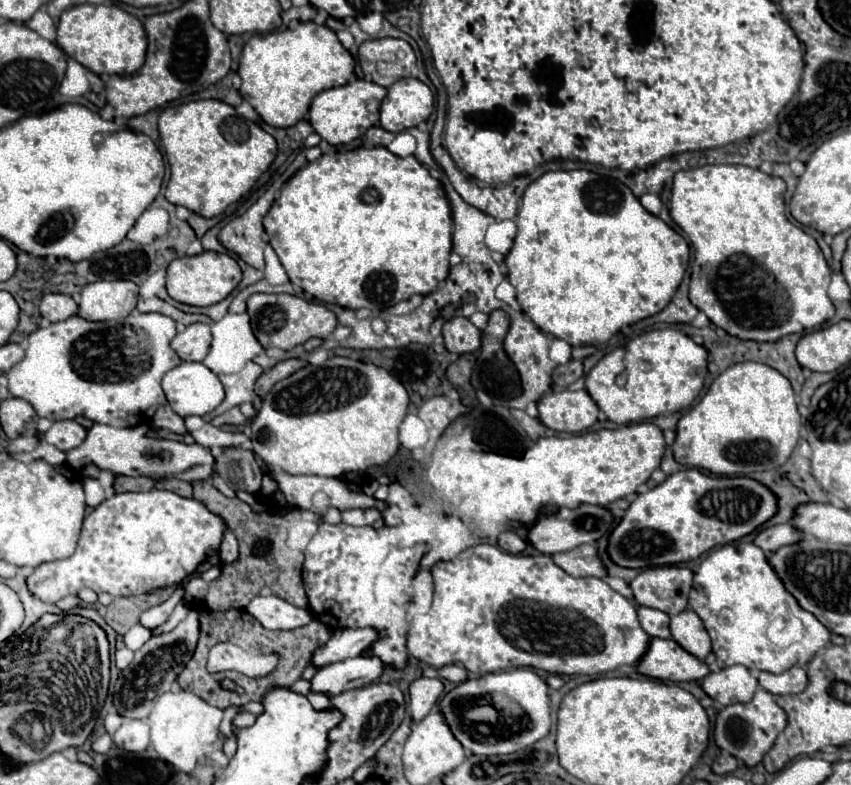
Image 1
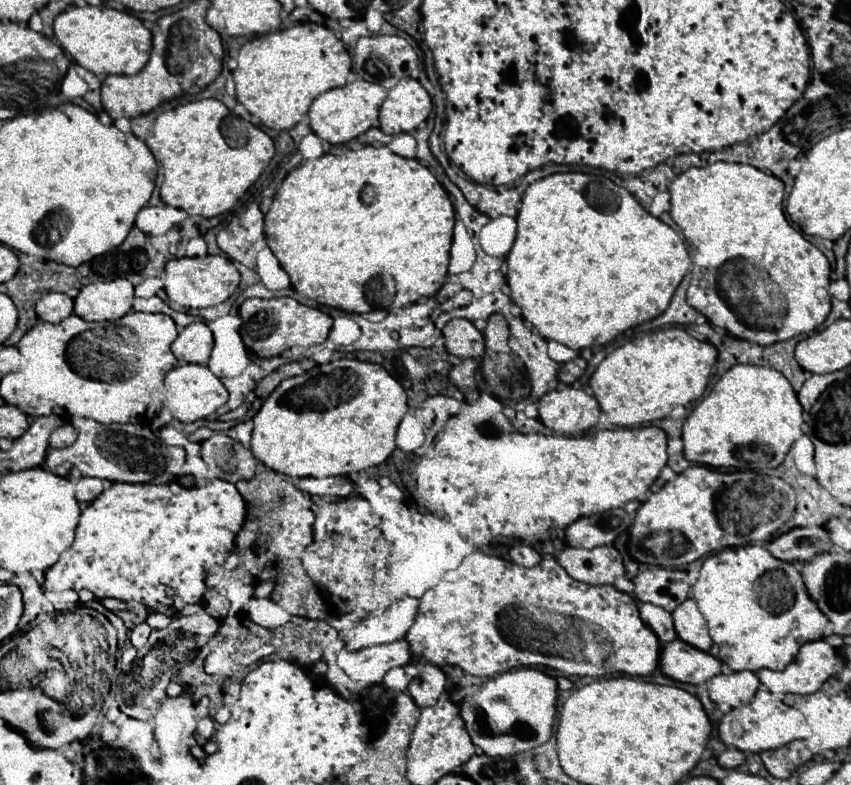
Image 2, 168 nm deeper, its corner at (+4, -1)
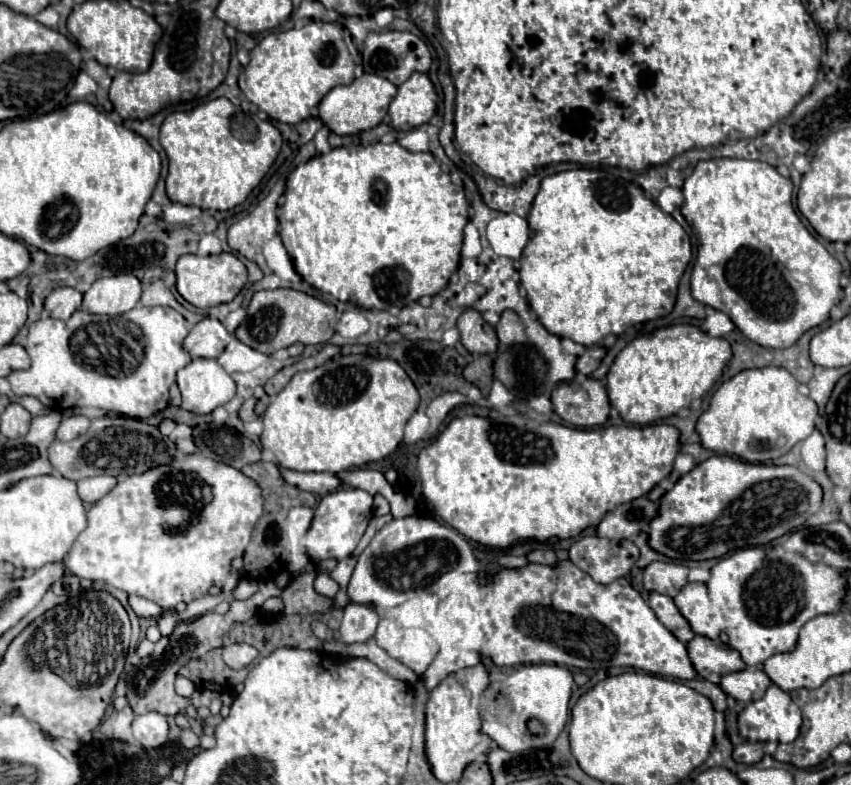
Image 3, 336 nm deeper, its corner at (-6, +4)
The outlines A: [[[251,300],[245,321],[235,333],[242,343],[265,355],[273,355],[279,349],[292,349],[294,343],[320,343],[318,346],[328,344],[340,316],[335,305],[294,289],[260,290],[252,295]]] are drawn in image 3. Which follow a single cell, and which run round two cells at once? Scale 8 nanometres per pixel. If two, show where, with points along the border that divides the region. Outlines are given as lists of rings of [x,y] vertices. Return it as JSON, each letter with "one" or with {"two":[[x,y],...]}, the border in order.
{"A":"one"}

